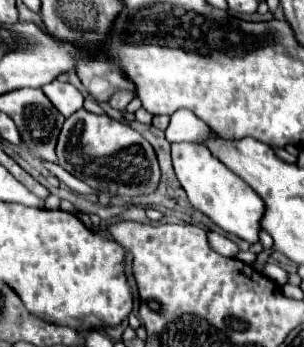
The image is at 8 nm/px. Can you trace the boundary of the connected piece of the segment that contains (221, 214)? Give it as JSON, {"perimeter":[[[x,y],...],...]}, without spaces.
{"perimeter":[[[172,143],[171,159],[174,172],[182,189],[188,195],[190,205],[210,217],[218,227],[226,233],[232,233],[248,243],[260,241],[260,221],[264,217],[264,201],[262,197],[250,189],[240,177],[236,177],[224,163],[220,163],[208,147],[196,143]]]}

